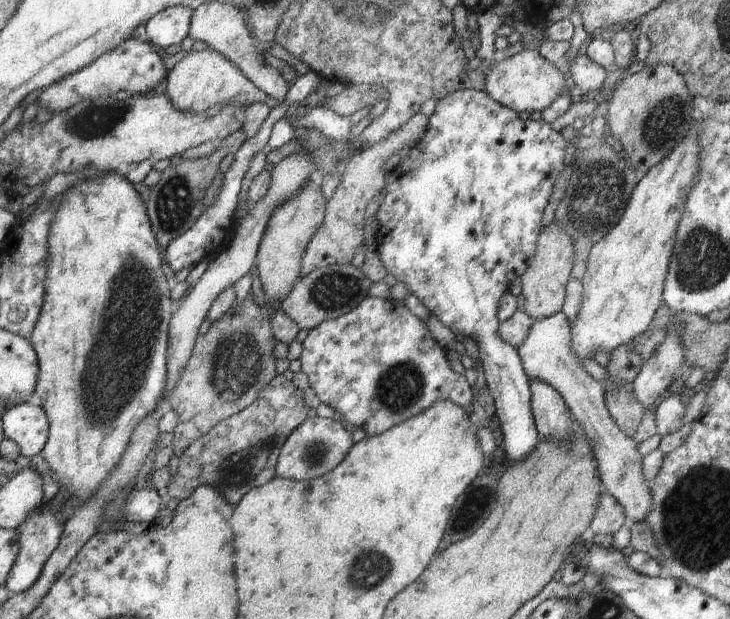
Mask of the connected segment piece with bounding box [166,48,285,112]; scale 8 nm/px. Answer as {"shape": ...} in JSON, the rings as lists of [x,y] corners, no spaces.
{"shape":[[[210,48],[203,52],[191,51],[178,57],[178,61],[170,66],[166,74],[166,94],[176,108],[192,110],[192,112],[200,112],[216,104],[235,102],[248,104],[250,107],[258,100],[271,109],[278,105],[285,105],[283,102],[262,94],[228,58]]]}

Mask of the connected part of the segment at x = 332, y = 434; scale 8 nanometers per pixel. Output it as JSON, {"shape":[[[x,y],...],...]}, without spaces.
{"shape":[[[318,415],[314,418],[307,417],[284,442],[276,464],[276,477],[294,480],[318,478],[343,462],[353,445],[351,433],[340,422]]]}

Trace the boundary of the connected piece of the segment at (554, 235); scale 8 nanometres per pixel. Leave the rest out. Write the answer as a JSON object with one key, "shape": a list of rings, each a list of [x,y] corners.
{"shape":[[[554,222],[543,228],[537,239],[536,255],[521,277],[522,294],[526,299],[526,304],[524,304],[525,314],[538,321],[562,311],[566,297],[566,284],[571,279],[573,265],[574,248],[565,230],[562,230]]]}

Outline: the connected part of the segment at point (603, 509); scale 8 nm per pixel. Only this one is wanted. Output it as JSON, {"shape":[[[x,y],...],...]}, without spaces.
{"shape":[[[600,489],[596,513],[590,522],[589,534],[613,536],[622,526],[629,524],[625,511],[606,489]]]}

